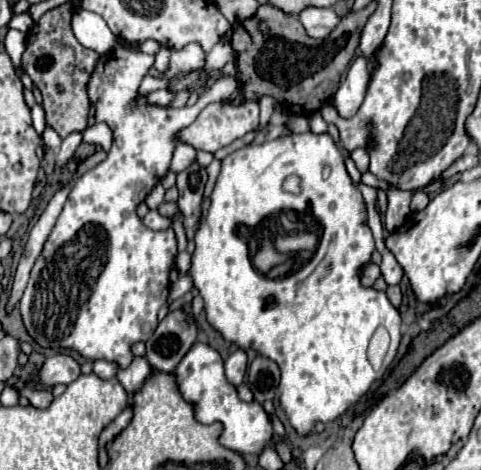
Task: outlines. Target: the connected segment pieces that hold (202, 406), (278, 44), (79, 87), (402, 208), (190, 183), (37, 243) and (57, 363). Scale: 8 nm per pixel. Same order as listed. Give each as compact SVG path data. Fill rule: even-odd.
M195 343L195 349L191 349L187 357L183 357L179 367L175 369L175 375L183 397L195 407L195 417L201 423L215 423L215 421L223 423L225 429L219 439L223 447L233 449L237 453L261 453L273 441L275 431L271 425L271 417L258 402L245 402L239 399L237 389L227 381L223 373L223 359L219 355L215 357L211 347L203 343ZM197 353L203 353L199 361L197 361Z
M371 1L365 9L357 13L347 13L341 23L329 33L325 39L307 37L303 25L295 15L289 15L273 5L261 5L257 15L243 19L233 25L231 47L237 53L237 81L245 101L255 101L263 95L269 95L277 101L289 101L291 113L303 113L307 105L307 113L321 107L321 89L323 89L323 105L335 95L339 89L339 81L343 71L349 67L355 57L355 49L359 45L359 33L367 23L367 17L377 9L377 3ZM259 21L267 21L269 31L259 29Z
M67 1L51 11L47 11L27 33L27 49L23 53L23 69L41 91L43 107L47 113L47 125L51 125L61 137L69 133L83 131L87 127L87 117L91 109L91 101L87 97L87 81L91 71L99 61L99 53L83 47L73 31L71 17L75 11L75 3Z
M391 187L387 191L387 197L389 197L389 207L385 211L385 229L391 233L395 229L399 229L403 225L403 221L407 219L407 215L411 213L409 211L409 201L413 197L413 193L418 190L401 191L401 189L395 189Z
M197 163L189 165L185 171L181 171L177 175L177 189L179 189L177 205L179 205L187 241L193 241L193 237L199 229L205 183L207 183L207 171Z
M71 183L63 185L63 187L53 195L53 199L49 201L47 209L43 211L43 215L39 217L39 221L37 221L35 227L31 229L29 241L27 241L27 247L25 247L25 253L23 253L23 257L21 257L21 263L19 263L17 271L15 271L15 279L13 279L13 287L11 287L11 297L9 297L9 301L7 301L7 309L9 309L9 311L13 309L15 303L19 303L19 299L21 299L21 295L23 295L23 289L25 289L25 285L27 285L29 273L31 273L31 269L33 269L33 263L35 263L35 259L39 257L39 253L41 253L41 249L43 249L43 243L47 241L47 237L49 237L49 233L51 233L51 229L53 229L55 219L57 219L57 215L61 213L63 203L67 201L69 191L71 191Z
M63 353L47 357L45 363L35 371L37 383L47 385L47 387L53 387L57 383L69 385L79 375L81 375L81 371L79 371L77 361L73 357L69 357L69 355L63 355Z

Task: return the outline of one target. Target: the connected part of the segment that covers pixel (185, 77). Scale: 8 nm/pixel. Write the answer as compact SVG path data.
M195 43L187 45L181 51L171 51L171 63L169 63L169 71L165 73L165 77L179 79L177 85L171 89L173 91L179 91L185 87L197 89L197 77L199 77L199 71L203 69L203 65L205 65L205 53Z

